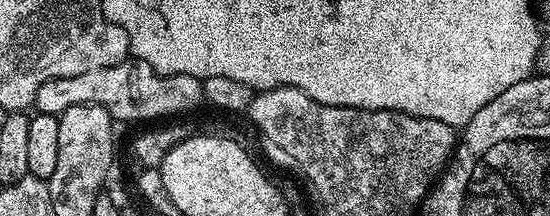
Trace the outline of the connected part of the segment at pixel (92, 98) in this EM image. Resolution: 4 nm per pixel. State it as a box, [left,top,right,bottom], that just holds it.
[33,58,204,122]

